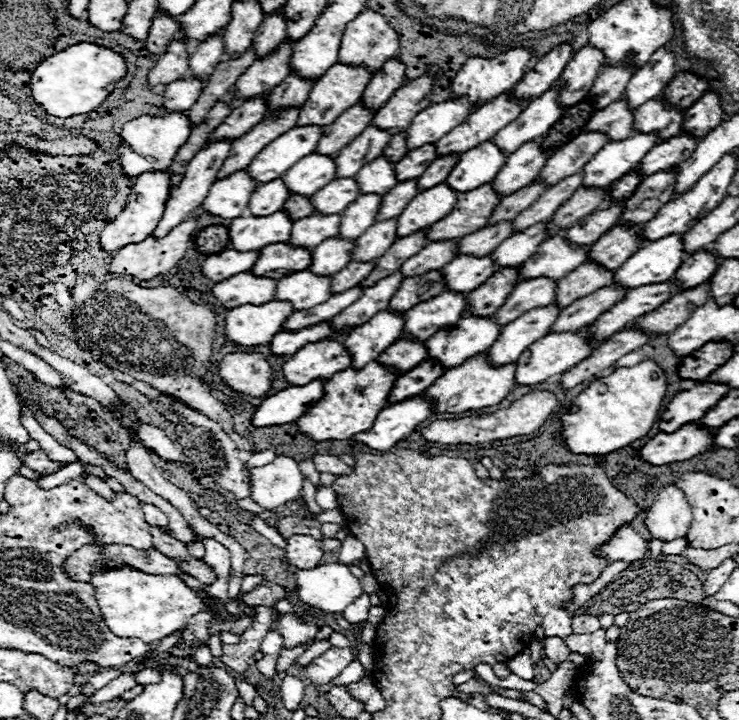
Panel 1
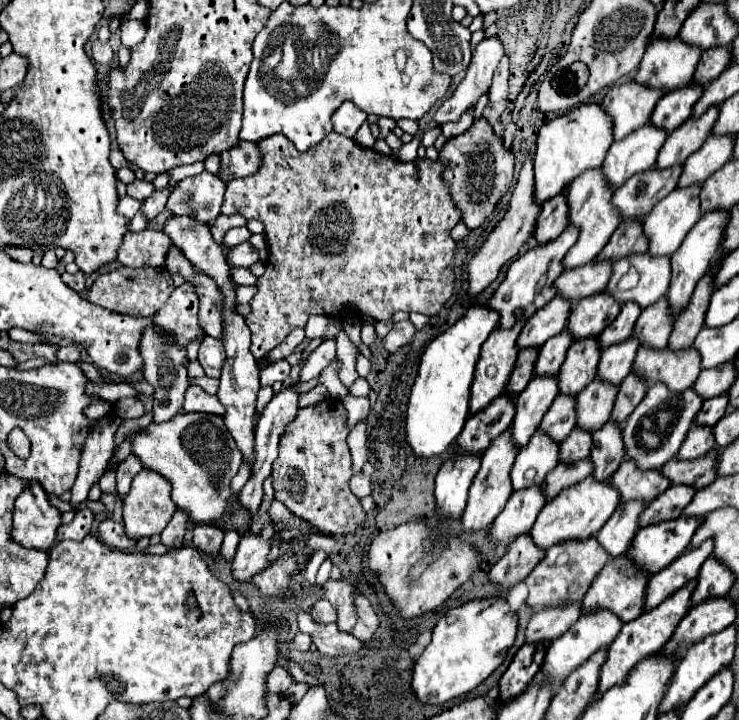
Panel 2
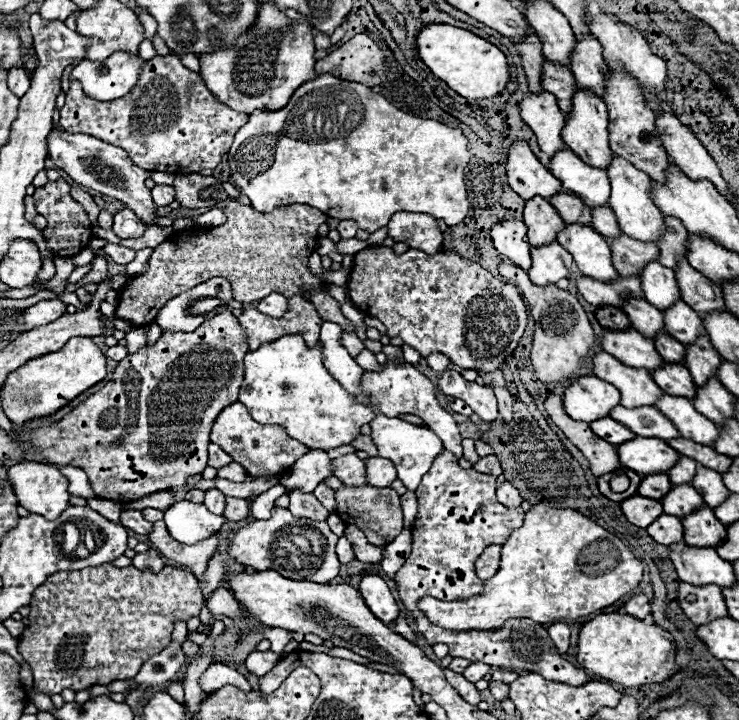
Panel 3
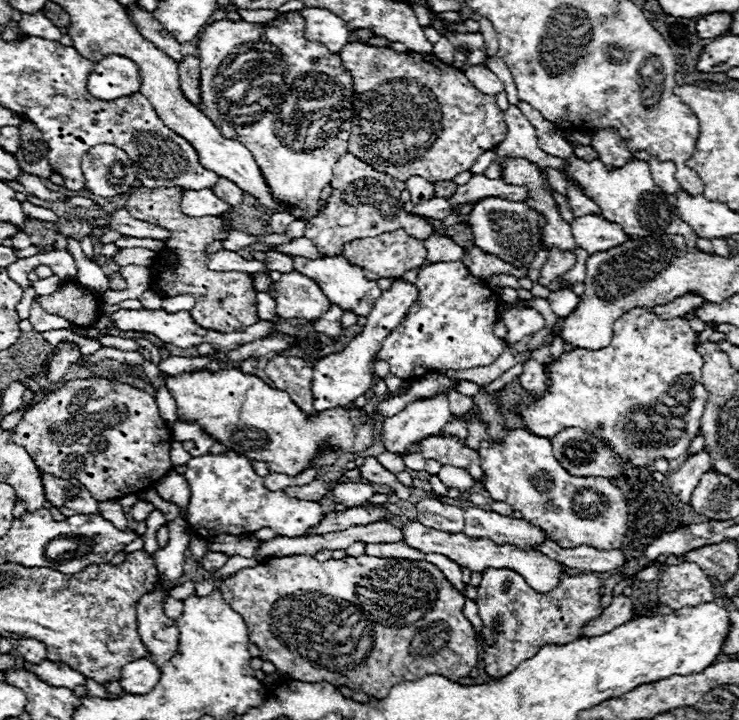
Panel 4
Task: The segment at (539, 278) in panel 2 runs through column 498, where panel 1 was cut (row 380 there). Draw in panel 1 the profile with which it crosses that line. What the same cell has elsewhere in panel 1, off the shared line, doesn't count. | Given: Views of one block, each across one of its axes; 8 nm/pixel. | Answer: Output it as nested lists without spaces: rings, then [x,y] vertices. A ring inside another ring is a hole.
[[[314,342],[286,358],[282,366],[284,378],[292,386],[304,386],[312,380],[330,380],[336,372],[350,368],[350,356],[340,342]]]

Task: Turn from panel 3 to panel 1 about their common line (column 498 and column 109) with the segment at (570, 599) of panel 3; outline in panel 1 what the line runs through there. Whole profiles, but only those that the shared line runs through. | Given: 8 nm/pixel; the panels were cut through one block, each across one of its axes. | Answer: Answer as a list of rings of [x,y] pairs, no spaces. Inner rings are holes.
[[[100,568],[92,574],[90,584],[94,586],[94,594],[98,596],[98,606],[102,610],[102,618],[108,628],[122,638],[138,636],[146,644],[154,640],[162,640],[182,628],[186,628],[188,620],[206,610],[206,602],[202,594],[194,588],[188,588],[180,576],[158,576],[146,574],[142,570],[132,568]]]

